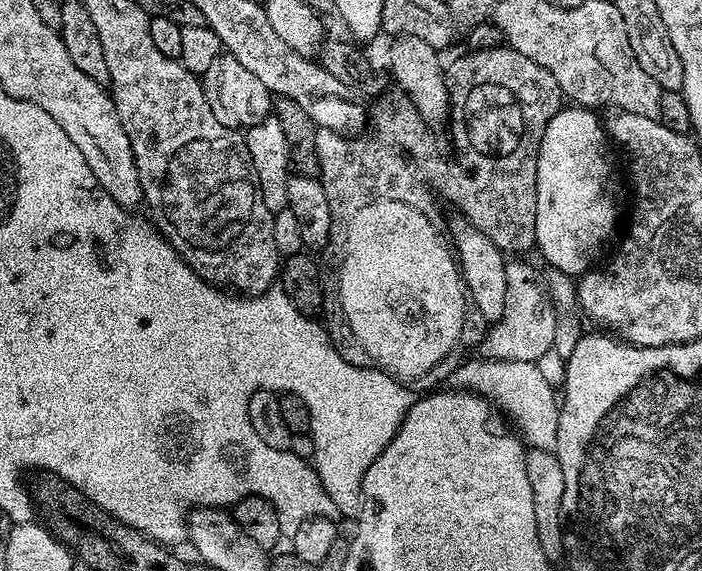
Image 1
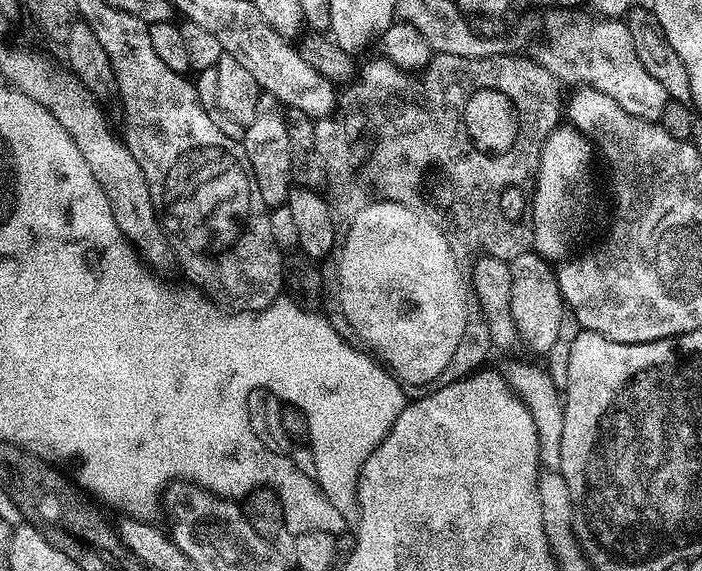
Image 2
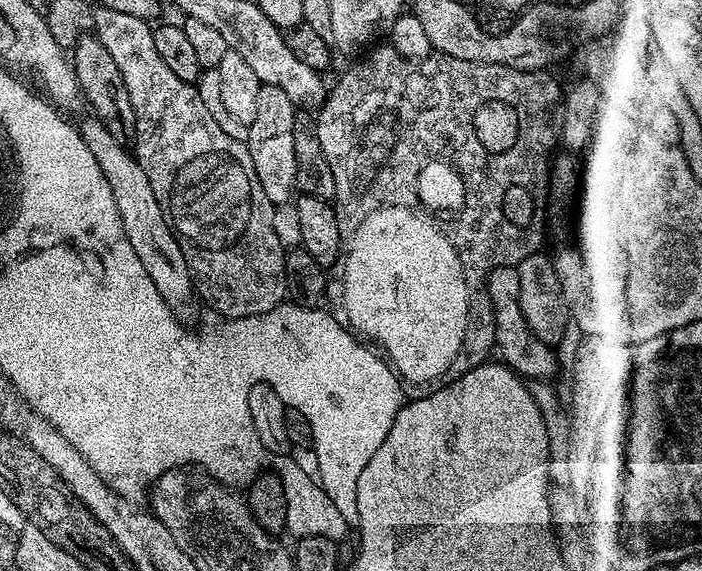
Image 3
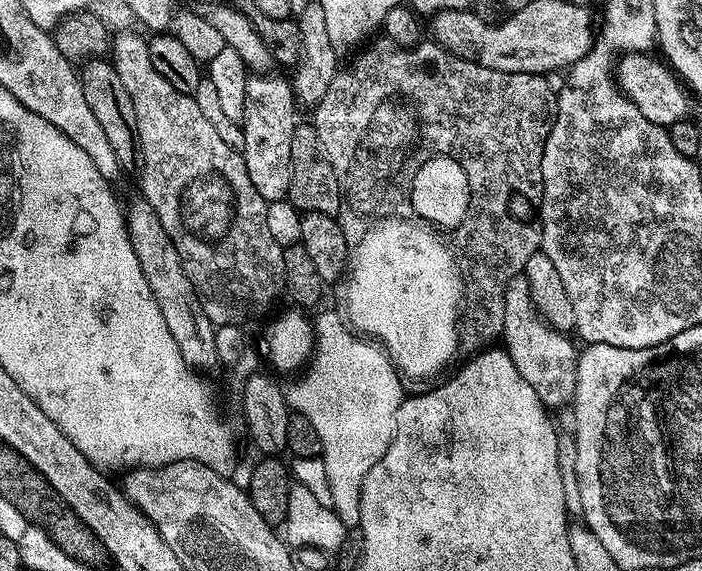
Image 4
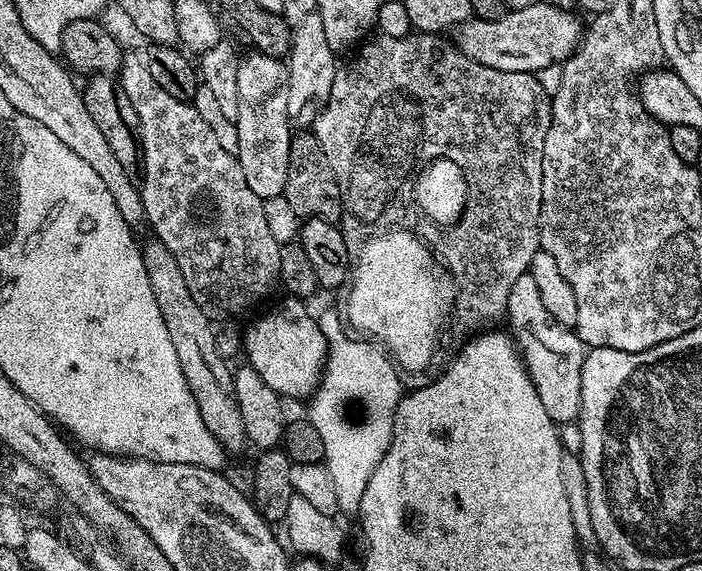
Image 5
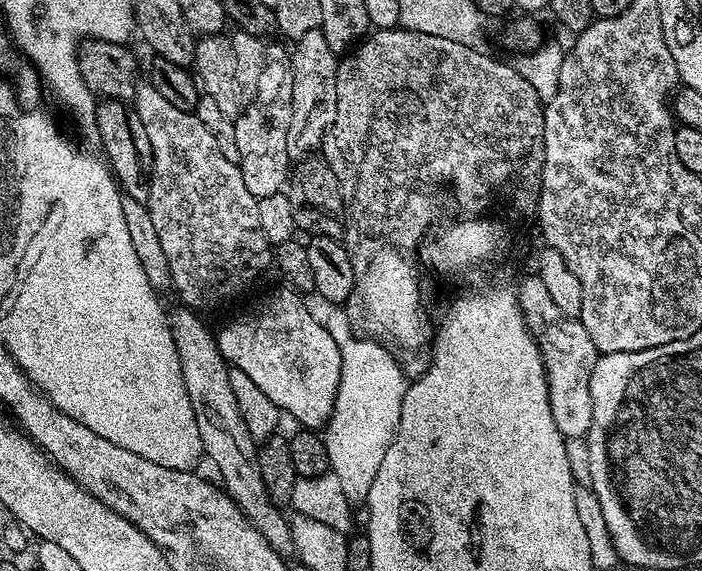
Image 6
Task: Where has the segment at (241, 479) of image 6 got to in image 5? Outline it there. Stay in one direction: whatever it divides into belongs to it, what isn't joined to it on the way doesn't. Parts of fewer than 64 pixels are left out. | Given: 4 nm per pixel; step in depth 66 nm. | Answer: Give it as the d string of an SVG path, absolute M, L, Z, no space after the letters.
M158 239L150 240L142 248L146 274L150 278L150 290L154 290L154 302L158 302L162 322L166 322L170 342L174 342L182 374L186 374L186 382L198 402L202 422L206 422L206 430L210 430L217 445L225 453L240 452L248 444L248 435L246 426L242 426L242 410L238 410L234 372L231 367L228 369L228 364L216 345L216 332L212 329L215 328L214 322L194 302L194 296L186 286L186 278L182 270L178 270L174 254L170 254L170 250L166 250L166 246Z

